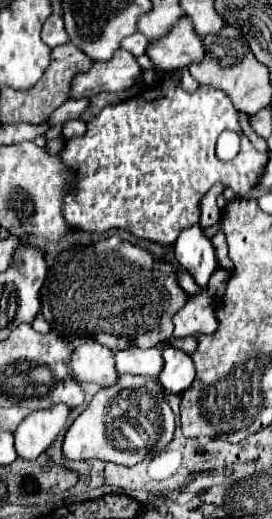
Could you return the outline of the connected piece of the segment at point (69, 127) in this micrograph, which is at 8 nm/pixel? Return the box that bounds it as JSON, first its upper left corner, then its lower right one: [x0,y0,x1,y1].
[61,119,87,139]

